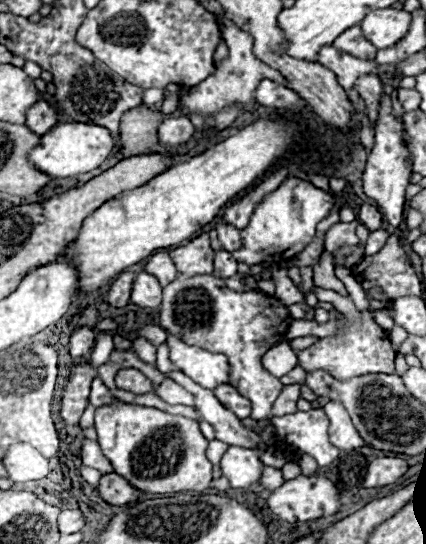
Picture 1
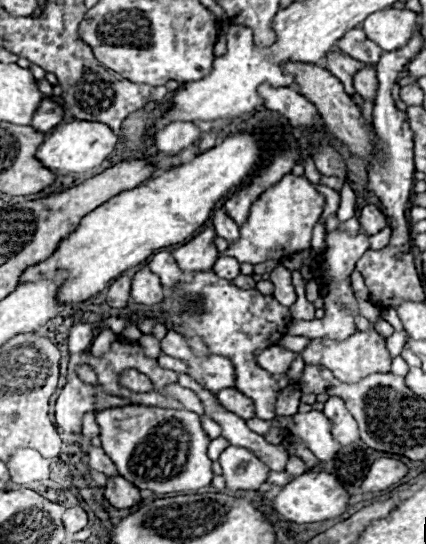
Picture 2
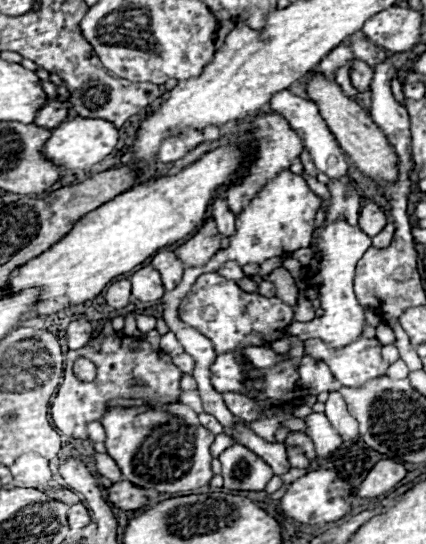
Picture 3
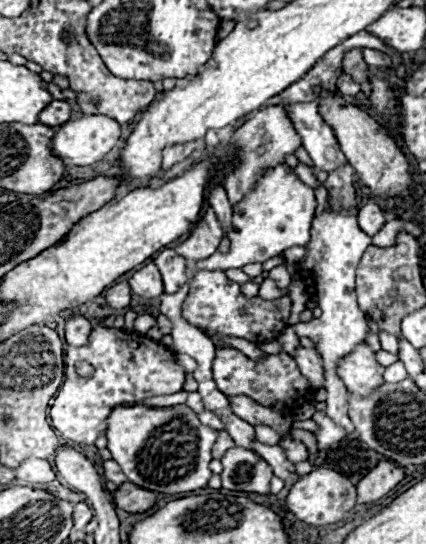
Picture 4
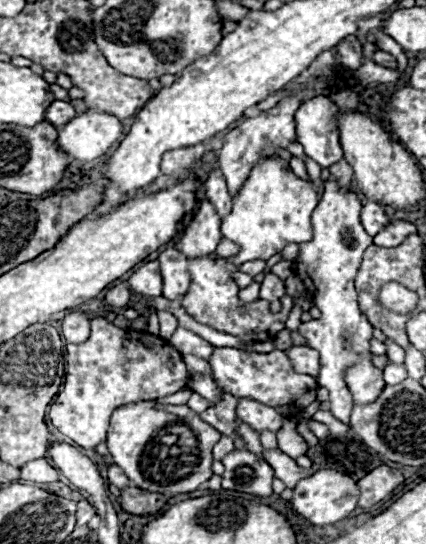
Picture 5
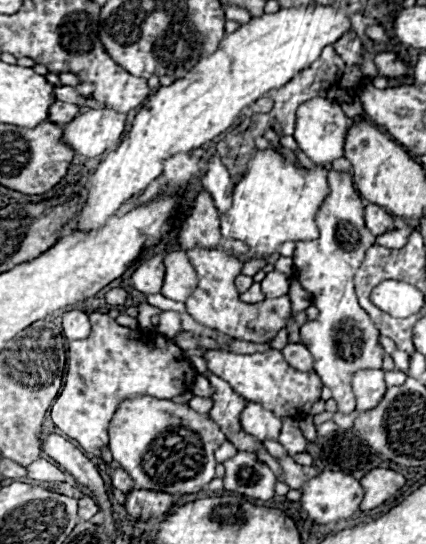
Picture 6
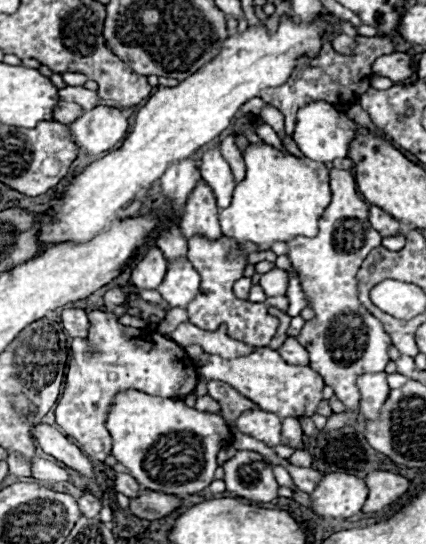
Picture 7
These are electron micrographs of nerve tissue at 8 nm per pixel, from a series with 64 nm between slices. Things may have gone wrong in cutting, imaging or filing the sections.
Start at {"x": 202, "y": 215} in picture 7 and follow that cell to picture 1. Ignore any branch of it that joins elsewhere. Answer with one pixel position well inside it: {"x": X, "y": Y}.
{"x": 197, "y": 258}

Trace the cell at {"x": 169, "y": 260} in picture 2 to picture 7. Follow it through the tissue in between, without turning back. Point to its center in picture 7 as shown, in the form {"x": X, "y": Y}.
{"x": 181, "y": 285}

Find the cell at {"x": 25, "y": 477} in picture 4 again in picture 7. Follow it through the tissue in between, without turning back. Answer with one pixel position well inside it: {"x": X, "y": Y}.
{"x": 41, "y": 469}

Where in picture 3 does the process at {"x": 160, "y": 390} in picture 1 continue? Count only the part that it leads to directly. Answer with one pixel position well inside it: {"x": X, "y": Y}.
{"x": 192, "y": 399}

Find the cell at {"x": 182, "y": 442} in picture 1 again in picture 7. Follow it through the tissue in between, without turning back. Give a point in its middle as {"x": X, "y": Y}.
{"x": 168, "y": 446}

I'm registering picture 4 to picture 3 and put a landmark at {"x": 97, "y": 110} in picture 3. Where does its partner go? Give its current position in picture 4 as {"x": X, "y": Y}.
{"x": 97, "y": 110}

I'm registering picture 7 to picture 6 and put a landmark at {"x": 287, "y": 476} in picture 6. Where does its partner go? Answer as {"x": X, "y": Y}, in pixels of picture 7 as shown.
{"x": 287, "y": 476}

